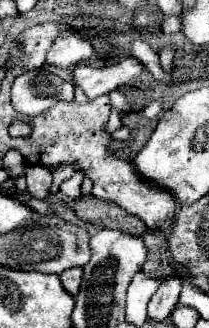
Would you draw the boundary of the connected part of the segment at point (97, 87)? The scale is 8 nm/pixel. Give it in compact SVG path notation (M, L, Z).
M128 56L122 58L120 62L104 68L94 68L94 66L76 66L74 68L74 80L76 86L80 86L88 100L94 100L102 94L108 94L120 86L128 86L134 80L138 80L144 72L144 64L138 62L136 58Z

